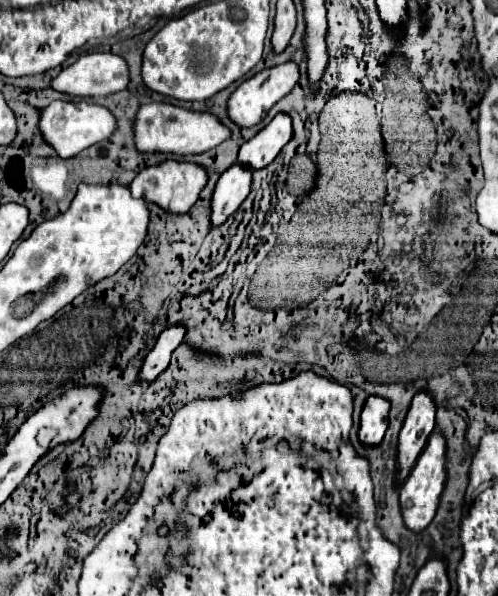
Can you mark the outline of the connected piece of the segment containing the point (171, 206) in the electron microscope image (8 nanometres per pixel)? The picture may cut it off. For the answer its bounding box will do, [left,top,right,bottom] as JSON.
[131,159,209,213]

